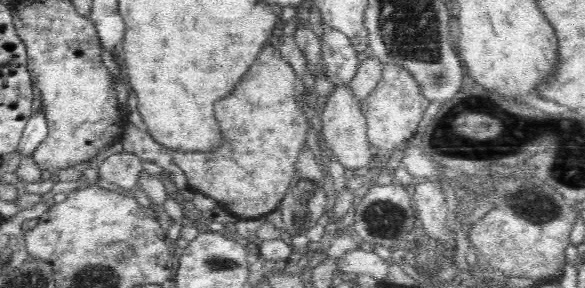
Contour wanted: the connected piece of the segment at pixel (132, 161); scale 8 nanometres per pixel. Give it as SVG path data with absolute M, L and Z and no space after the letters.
M116 149L116 153L108 153L99 167L101 179L115 183L124 189L135 189L137 181L142 175L142 158L136 153L130 153L127 149Z

